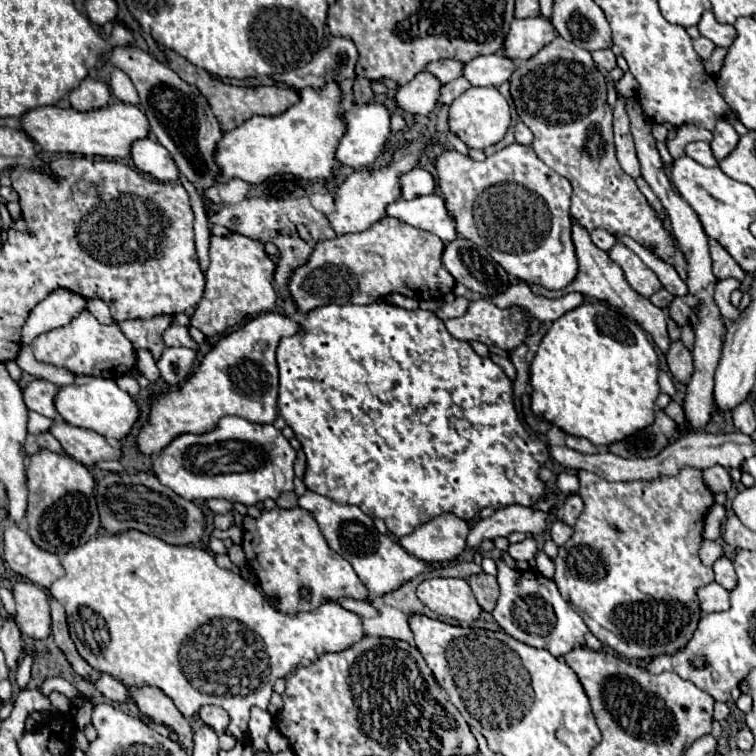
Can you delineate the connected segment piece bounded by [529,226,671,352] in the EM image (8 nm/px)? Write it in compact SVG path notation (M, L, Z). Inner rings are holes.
M573 226L573 244L575 244L575 254L577 254L577 262L579 262L579 272L577 272L577 278L563 290L547 290L547 288L541 288L537 284L529 284L531 292L537 294L537 296L545 296L545 298L561 298L569 292L579 292L583 296L589 296L589 298L597 298L601 302L607 302L619 310L623 310L627 316L631 316L633 320L637 320L645 332L651 334L653 342L663 350L667 352L671 340L667 336L667 322L665 322L665 312L657 306L653 306L647 298L643 296L637 296L637 292L633 292L633 288L629 286L629 282L625 280L625 274L621 272L621 266L619 264L613 264L613 260L609 260L609 254L605 250L599 250L591 238L589 238L589 232L585 232L585 228L577 228Z

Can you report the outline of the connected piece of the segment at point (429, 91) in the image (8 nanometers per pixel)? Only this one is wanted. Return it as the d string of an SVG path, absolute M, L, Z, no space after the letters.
M419 72L411 82L399 86L395 94L395 104L407 114L431 114L437 106L441 84L427 72Z

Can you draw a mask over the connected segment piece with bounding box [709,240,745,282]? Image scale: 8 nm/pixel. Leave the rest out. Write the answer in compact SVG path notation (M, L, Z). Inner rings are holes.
M709 240L709 248L711 248L711 258L713 258L713 274L715 274L715 278L717 280L735 278L735 280L743 282L745 274L739 268L739 264L729 256L729 252L717 240Z

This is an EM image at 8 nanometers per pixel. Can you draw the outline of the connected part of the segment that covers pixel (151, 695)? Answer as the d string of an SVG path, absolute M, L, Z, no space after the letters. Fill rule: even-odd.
M147 684L133 686L133 688L127 686L127 690L145 718L149 718L155 724L165 724L165 726L173 728L177 732L177 736L181 738L183 748L193 746L193 734L191 734L189 720L177 710L173 700L165 692L161 692L155 686L147 686Z

